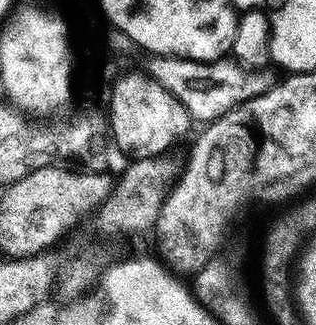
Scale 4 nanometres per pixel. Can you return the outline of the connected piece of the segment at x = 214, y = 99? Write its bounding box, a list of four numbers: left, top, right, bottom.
[146,55,269,125]

